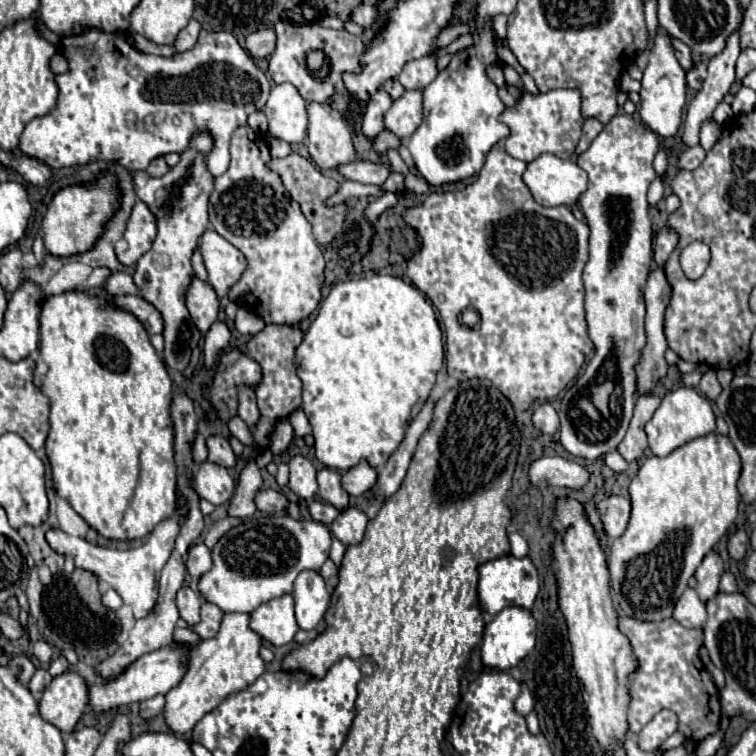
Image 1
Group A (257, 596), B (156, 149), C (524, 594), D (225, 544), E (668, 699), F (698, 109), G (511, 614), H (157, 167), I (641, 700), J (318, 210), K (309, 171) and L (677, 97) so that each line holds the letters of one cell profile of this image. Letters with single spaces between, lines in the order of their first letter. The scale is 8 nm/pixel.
A D
B
C
E I
F
G
H
J K
L

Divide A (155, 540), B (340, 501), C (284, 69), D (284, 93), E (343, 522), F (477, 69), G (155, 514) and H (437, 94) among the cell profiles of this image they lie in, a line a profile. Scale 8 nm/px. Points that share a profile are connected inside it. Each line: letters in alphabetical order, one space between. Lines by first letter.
A
B
C
D
E
F H
G

